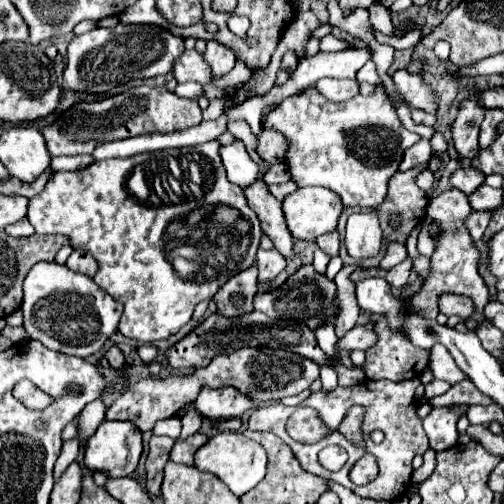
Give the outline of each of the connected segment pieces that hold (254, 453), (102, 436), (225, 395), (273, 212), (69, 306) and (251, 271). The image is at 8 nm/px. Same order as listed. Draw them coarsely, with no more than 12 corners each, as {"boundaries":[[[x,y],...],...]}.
{"boundaries":[[[224,431],[198,449],[196,467],[242,497],[266,475],[266,453]],[[104,421],[86,441],[84,465],[108,477],[136,471],[142,433]],[[202,387],[196,409],[210,421],[242,417],[256,401],[236,387]],[[264,181],[246,189],[262,231],[286,259],[294,255],[294,239]],[[34,265],[24,327],[54,351],[90,357],[124,307],[92,277]],[[252,267],[236,273],[214,295],[220,315],[254,309],[258,291]]]}

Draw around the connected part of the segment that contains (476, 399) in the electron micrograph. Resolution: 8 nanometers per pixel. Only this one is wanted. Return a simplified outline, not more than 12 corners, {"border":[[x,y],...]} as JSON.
{"border":[[472,381],[452,385],[428,401],[442,405],[490,405]]}

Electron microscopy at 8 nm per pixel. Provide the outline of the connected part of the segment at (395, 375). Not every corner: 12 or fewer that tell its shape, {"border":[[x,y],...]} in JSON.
{"border":[[374,321],[378,341],[362,365],[368,379],[414,379],[430,349]]}

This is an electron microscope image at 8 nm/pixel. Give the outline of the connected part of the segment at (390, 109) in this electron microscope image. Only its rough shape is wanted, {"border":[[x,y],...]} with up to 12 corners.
{"border":[[380,85],[332,103],[286,97],[264,129],[288,137],[298,187],[380,207],[420,135]]}

